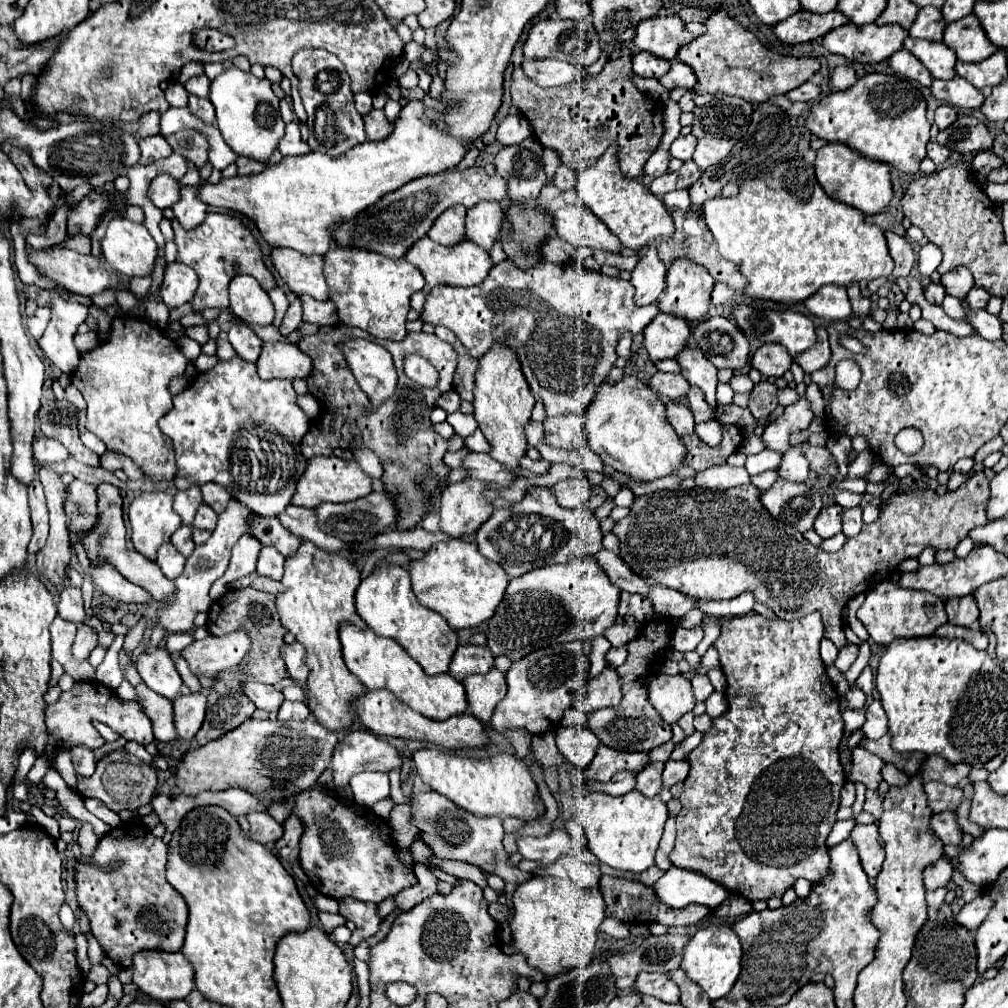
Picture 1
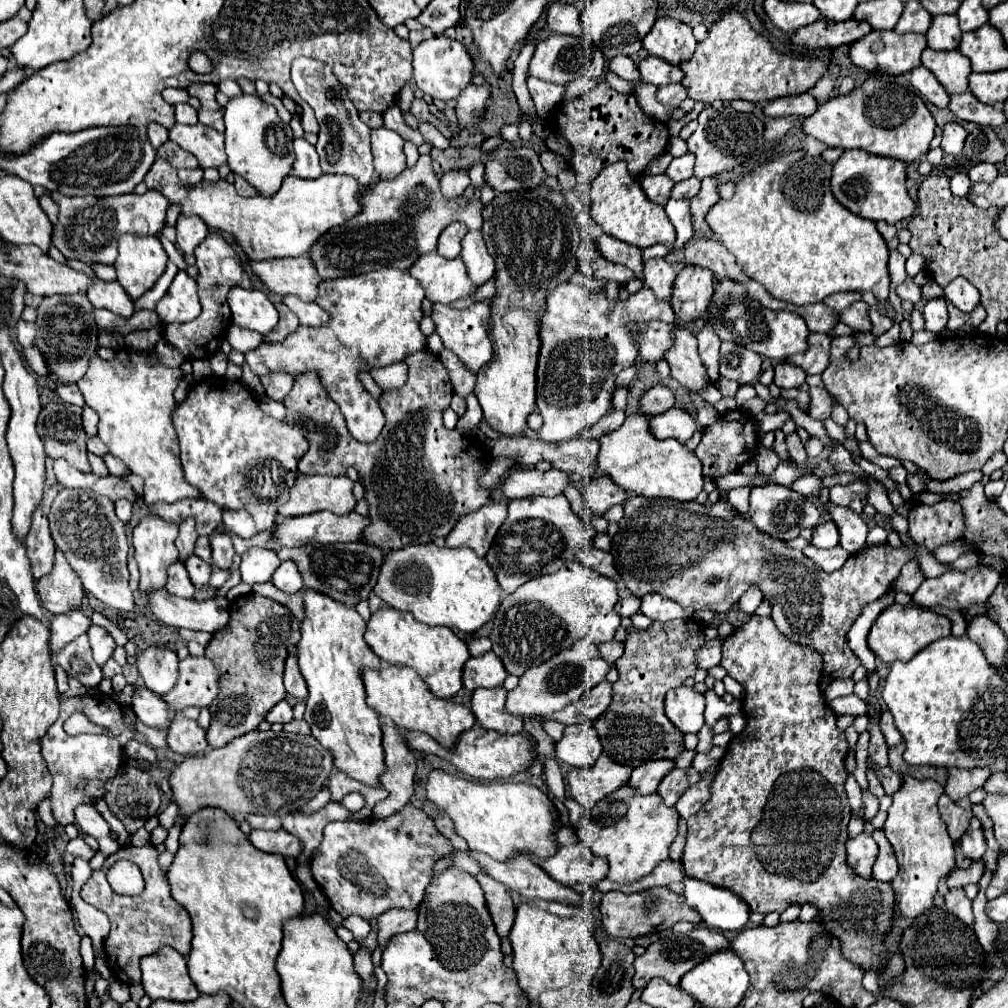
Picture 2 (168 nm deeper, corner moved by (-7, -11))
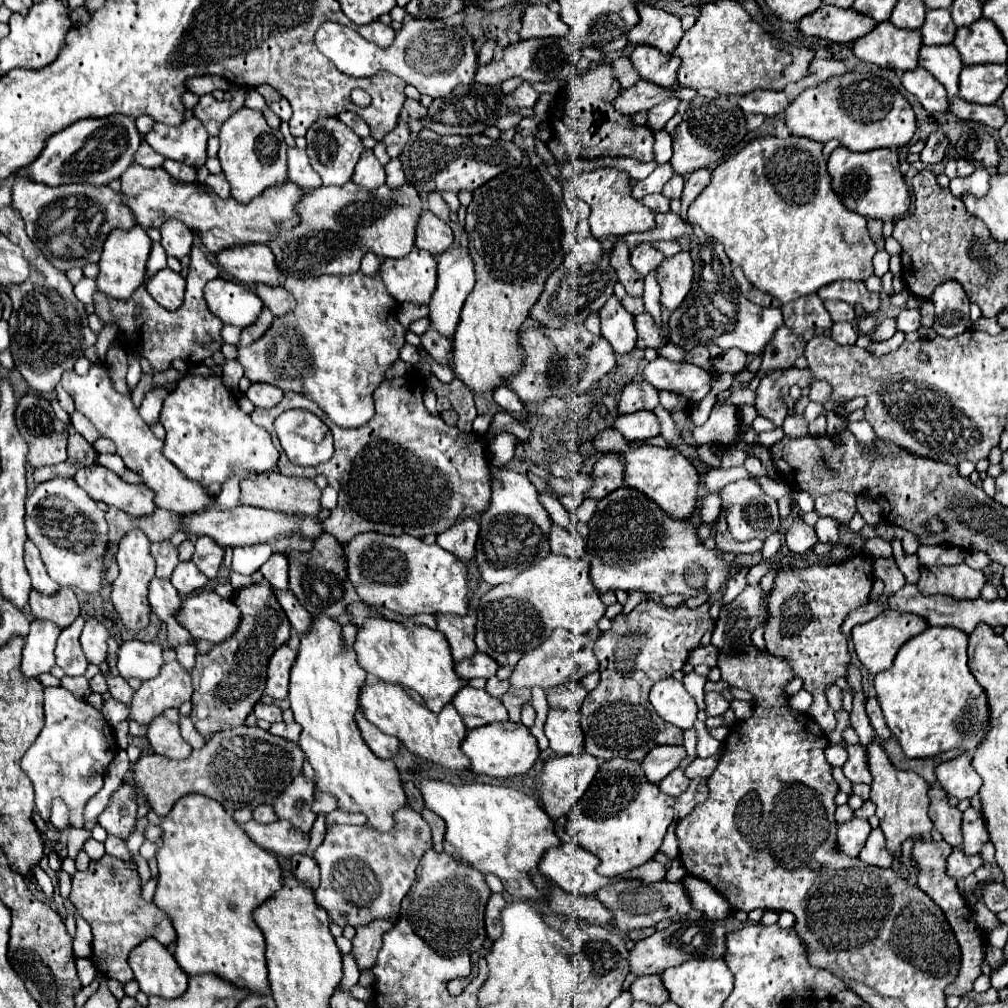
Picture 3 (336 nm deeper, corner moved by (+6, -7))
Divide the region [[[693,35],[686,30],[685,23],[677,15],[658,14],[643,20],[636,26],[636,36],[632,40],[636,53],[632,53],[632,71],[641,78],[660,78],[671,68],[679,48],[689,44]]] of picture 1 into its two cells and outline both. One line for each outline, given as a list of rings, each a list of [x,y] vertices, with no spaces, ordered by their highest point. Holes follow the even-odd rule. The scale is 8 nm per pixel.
[[[661,13],[638,24],[632,42],[636,51],[649,52],[671,63],[676,60],[679,48],[691,40],[693,35],[686,30],[679,16]]]
[[[644,51],[632,53],[632,71],[641,78],[660,78],[671,68],[671,63]]]

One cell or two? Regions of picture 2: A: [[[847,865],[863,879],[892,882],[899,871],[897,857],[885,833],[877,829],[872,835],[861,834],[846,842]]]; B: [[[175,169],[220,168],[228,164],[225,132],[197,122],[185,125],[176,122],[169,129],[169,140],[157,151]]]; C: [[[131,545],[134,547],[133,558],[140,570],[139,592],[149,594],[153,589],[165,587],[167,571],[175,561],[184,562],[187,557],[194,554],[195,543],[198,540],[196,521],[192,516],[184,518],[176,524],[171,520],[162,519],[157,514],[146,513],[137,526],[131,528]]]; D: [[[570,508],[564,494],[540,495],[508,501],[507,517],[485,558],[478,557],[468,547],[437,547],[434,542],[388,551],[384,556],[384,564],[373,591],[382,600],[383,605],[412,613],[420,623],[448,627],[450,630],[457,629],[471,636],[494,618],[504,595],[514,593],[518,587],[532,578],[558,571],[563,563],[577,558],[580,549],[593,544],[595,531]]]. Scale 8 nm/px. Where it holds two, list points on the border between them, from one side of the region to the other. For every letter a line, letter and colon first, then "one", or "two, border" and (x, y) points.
A: two, border (871, 835), (876, 846), (876, 855), (872, 865), (873, 877)
B: two, border (169, 140), (189, 150), (198, 160), (201, 167)
C: two, border (179, 524), (178, 533), (174, 541), (176, 550), (179, 553), (179, 559)
D: two, border (485, 557), (495, 576), (504, 594)

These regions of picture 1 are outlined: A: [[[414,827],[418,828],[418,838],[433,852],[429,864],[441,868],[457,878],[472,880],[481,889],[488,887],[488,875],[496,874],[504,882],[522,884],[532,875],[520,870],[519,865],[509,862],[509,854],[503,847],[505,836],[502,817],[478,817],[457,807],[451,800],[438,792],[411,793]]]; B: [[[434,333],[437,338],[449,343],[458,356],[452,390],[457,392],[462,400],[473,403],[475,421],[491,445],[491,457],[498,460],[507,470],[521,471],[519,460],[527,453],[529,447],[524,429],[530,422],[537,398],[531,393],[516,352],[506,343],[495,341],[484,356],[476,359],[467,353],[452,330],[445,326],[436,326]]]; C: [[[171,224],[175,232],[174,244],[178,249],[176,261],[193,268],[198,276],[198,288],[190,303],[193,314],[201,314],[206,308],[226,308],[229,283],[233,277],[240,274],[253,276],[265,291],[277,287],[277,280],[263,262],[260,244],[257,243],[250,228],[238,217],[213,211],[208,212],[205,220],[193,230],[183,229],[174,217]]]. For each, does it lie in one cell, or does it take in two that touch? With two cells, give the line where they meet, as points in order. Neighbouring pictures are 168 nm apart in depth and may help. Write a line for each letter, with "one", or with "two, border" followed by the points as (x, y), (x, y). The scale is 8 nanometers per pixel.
A: two, border (434, 857), (457, 859), (473, 863), (487, 875)
B: two, border (478, 359), (476, 372), (473, 376), (472, 401)
C: one

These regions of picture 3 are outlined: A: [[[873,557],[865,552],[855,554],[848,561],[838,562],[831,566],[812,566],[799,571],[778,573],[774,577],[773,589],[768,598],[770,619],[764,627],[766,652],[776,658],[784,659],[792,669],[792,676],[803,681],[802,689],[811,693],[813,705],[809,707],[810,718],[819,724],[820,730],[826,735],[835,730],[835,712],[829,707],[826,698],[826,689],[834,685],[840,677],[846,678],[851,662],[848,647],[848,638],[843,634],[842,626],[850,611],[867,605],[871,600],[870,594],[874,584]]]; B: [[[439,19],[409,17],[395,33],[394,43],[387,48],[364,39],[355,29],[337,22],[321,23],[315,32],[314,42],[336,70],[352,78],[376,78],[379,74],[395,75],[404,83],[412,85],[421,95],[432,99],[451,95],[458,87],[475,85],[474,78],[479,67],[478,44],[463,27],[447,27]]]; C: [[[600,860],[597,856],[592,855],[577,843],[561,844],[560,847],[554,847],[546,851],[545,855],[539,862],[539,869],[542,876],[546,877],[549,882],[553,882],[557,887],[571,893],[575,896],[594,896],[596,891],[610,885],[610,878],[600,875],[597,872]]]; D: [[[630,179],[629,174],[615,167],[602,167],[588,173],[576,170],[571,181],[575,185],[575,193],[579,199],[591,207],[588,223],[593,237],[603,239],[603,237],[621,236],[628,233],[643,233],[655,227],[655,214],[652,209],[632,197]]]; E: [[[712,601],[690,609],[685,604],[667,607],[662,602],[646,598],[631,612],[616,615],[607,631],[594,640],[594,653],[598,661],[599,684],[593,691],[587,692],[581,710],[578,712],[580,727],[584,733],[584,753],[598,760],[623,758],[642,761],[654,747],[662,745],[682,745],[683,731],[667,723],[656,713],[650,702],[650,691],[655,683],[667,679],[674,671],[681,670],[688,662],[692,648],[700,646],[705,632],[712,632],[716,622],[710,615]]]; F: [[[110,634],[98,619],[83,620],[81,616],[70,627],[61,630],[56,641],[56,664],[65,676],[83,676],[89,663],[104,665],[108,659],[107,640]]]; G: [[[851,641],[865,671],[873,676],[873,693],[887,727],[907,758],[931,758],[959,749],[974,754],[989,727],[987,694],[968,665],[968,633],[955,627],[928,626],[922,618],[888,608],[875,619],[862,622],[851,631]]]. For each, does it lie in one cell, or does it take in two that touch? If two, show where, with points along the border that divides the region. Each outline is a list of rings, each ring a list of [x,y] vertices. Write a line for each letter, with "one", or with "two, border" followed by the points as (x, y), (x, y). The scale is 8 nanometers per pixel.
A: one
B: one
C: one
D: one
E: one
F: two, border (84, 620), (79, 635), (79, 644), (85, 658), (89, 662)
G: two, border (928, 626), (919, 634), (909, 638), (898, 649), (892, 663), (873, 677)

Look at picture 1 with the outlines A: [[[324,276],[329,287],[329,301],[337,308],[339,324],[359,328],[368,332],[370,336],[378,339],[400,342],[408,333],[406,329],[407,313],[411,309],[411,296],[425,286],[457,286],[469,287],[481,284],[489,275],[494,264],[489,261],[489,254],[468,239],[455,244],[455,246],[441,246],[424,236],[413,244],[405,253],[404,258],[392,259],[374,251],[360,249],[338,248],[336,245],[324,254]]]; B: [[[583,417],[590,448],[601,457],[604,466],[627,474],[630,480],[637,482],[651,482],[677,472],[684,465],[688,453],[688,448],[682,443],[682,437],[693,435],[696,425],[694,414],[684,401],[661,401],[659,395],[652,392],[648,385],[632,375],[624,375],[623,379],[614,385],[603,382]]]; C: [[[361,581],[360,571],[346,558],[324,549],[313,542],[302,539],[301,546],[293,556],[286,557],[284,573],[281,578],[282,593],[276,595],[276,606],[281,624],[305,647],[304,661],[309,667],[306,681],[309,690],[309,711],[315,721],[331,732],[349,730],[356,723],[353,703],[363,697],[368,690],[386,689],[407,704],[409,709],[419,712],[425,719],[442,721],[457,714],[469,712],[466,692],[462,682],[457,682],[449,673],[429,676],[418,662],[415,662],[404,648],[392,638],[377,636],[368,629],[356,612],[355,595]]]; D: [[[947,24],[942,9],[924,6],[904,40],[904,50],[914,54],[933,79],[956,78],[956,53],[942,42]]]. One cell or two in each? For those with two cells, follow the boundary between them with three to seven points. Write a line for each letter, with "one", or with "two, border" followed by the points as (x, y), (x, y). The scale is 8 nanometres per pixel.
A: two, border (403, 259), (412, 263), (426, 282)
B: two, border (665, 402), (664, 414), (666, 422), (681, 437)
C: two, border (367, 629), (346, 622), (338, 630), (338, 635), (344, 664), (368, 689)
D: two, border (908, 37), (919, 37), (941, 42)

